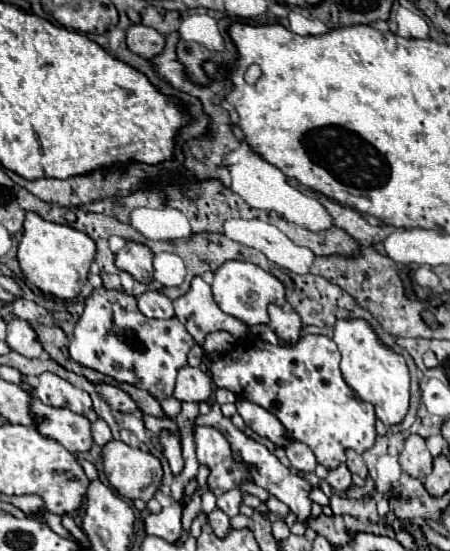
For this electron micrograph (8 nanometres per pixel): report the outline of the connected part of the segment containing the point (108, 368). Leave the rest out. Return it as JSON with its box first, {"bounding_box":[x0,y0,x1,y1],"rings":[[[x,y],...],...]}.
{"bounding_box":[69,287,193,401],"rings":[[[99,287],[85,301],[85,311],[75,325],[69,353],[77,363],[111,375],[119,383],[145,389],[161,401],[173,395],[177,371],[187,365],[187,353],[193,345],[193,337],[189,337],[177,317],[165,321],[149,319],[137,309],[135,297]]]}

